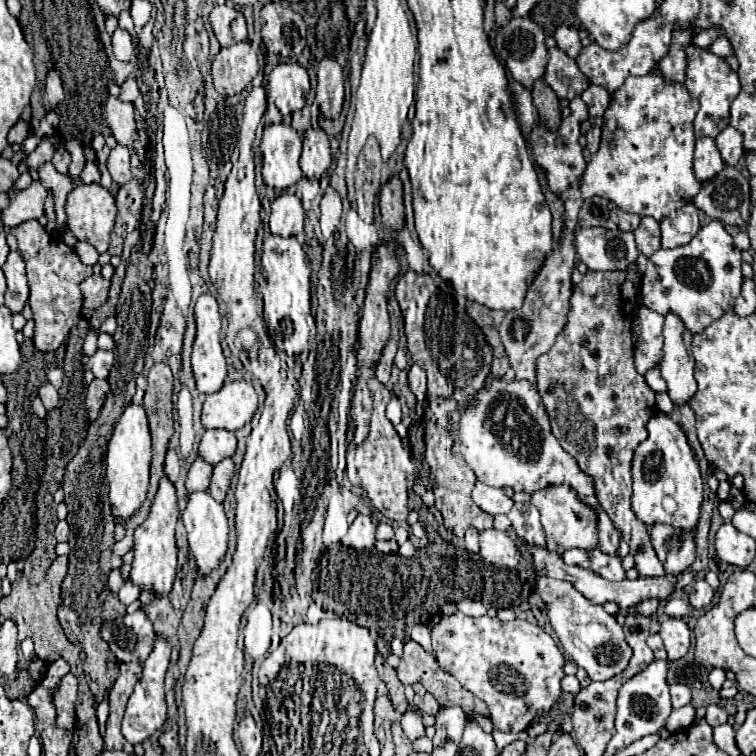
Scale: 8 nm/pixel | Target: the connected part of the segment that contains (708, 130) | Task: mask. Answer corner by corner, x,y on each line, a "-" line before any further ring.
694,43
686,45
686,89
688,93
698,99
700,109
694,119
694,135
696,137
716,137
730,121
730,105
740,91
738,75
728,67
724,57
714,55
710,49
700,49

